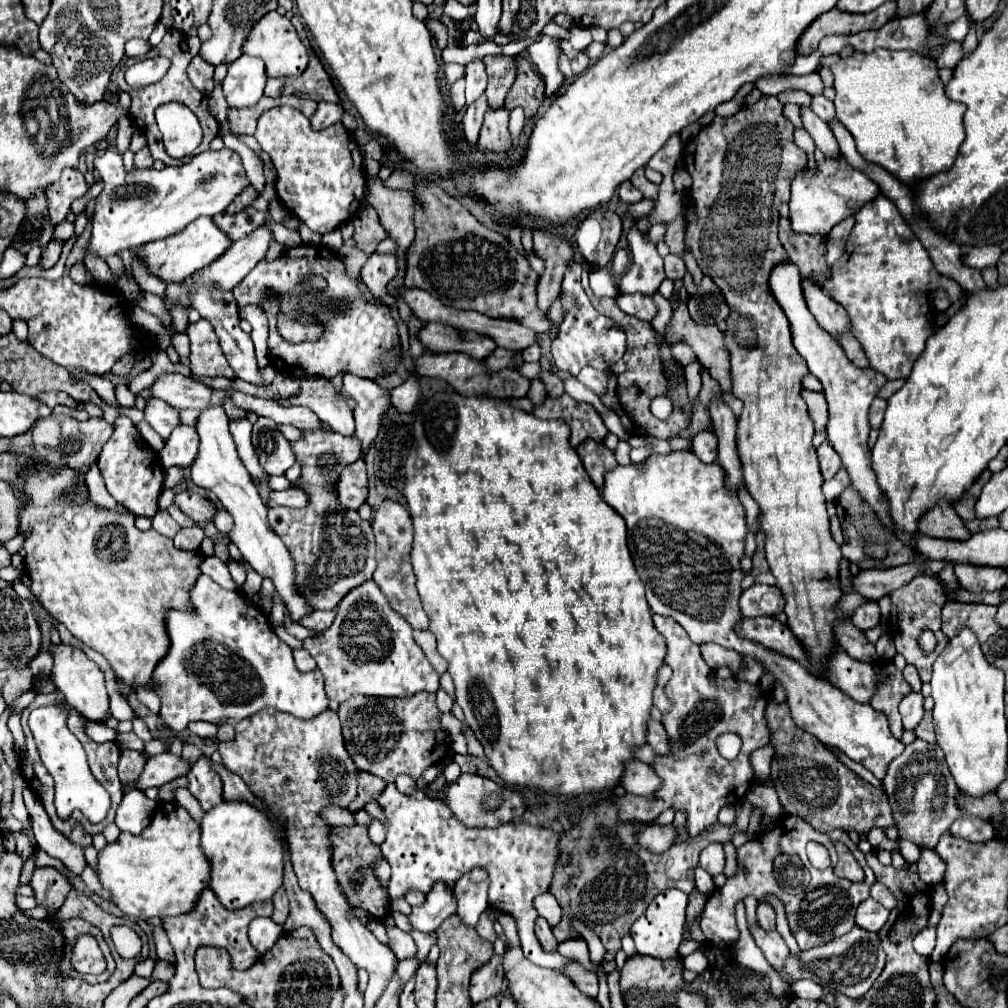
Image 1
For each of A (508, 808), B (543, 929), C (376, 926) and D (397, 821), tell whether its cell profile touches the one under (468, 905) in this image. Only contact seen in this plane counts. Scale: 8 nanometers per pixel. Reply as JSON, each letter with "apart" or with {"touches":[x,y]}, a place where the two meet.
{"A":"apart","B":"apart","C":"apart","D":{"touches":[488,880]}}

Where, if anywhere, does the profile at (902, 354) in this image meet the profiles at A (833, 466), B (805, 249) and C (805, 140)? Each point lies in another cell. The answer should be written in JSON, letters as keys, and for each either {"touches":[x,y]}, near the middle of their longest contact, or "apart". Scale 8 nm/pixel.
{"A":"apart","B":{"touches":[827,276]},"C":"apart"}

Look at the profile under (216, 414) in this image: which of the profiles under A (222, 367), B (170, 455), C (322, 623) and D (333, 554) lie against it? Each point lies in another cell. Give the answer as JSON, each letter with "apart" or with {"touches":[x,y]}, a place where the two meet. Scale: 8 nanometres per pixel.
{"A":"apart","B":{"touches":[198,446]},"C":{"touches":[307,615]},"D":{"touches":[297,585]}}

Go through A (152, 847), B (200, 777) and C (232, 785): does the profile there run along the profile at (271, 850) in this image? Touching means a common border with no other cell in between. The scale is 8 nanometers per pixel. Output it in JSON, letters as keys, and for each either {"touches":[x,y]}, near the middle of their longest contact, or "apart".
{"A":{"touches":[205,853]},"B":{"touches":[215,806]},"C":{"touches":[233,800]}}

